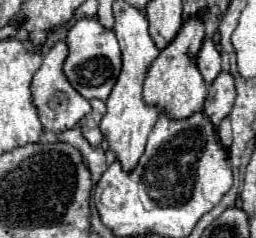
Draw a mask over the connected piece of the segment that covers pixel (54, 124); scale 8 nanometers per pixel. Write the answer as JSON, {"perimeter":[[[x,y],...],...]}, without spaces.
{"perimeter":[[[58,42],[42,60],[42,66],[40,70],[34,74],[34,80],[32,80],[32,104],[36,106],[38,110],[38,116],[40,116],[40,122],[42,122],[42,128],[44,132],[64,132],[64,130],[70,130],[78,124],[80,118],[84,118],[88,112],[90,112],[90,102],[86,98],[82,98],[76,90],[72,90],[72,86],[68,84],[68,80],[64,78],[64,72],[62,72],[62,62],[68,54],[68,48],[64,42]]]}

